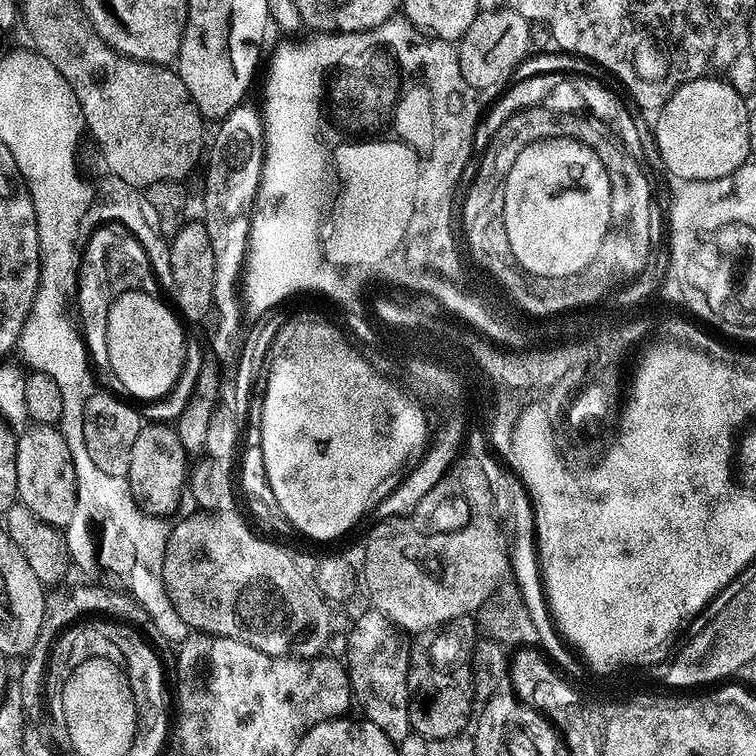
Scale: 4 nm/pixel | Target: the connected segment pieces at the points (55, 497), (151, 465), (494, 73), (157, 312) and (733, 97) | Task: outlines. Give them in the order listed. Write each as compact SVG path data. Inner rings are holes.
M32 424L17 435L18 500L42 522L63 529L74 518L76 482L70 446L62 438L59 427L51 424Z
M145 423L138 438L134 438L134 450L130 450L130 470L127 474L128 486L141 511L151 516L168 518L179 506L180 495L185 495L189 468L189 457L175 427L171 423Z
M502 7L489 12L479 12L470 22L470 30L458 42L460 54L460 73L471 88L496 88L507 85L519 66L530 55L528 47L532 44L530 21L513 8Z
M126 291L110 306L110 314L106 318L108 361L118 382L122 382L124 392L133 401L149 402L162 399L178 382L180 371L183 368L186 335L186 328L183 326L185 327L185 325L182 323L181 317L169 305L168 309L159 298L160 296L156 294Z
M705 78L683 84L664 107L659 109L654 120L654 133L657 149L661 152L667 175L677 176L677 181L713 180L722 178L738 166L749 163L750 160L750 130L748 129L749 105L745 97L740 96L733 88L720 78Z

